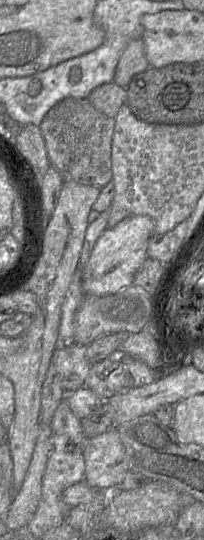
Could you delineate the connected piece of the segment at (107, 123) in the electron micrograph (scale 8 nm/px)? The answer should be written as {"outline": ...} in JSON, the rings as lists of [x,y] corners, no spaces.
{"outline":[[[68,97],[44,116],[40,131],[50,164],[63,177],[83,185],[103,188],[112,180],[112,138],[115,119],[97,111],[88,98]]]}

